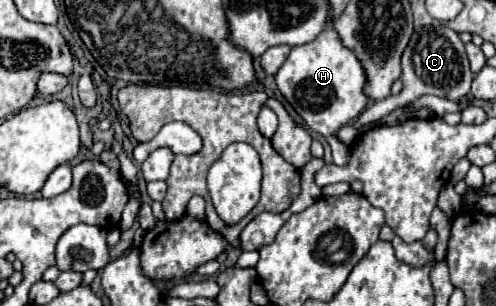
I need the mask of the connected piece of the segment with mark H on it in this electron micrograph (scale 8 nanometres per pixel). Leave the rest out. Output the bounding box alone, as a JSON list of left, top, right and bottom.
[275,26,369,166]

